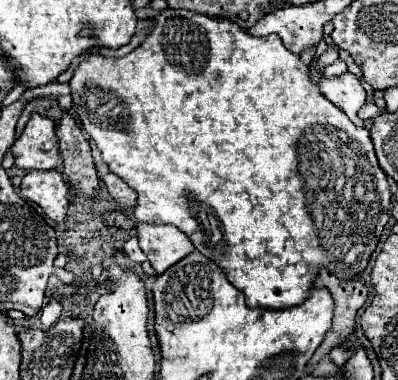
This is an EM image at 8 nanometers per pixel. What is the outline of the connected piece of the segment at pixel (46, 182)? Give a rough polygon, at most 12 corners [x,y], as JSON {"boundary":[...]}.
{"boundary":[[56,169],[28,171],[20,195],[52,221],[66,217],[68,185]]}

